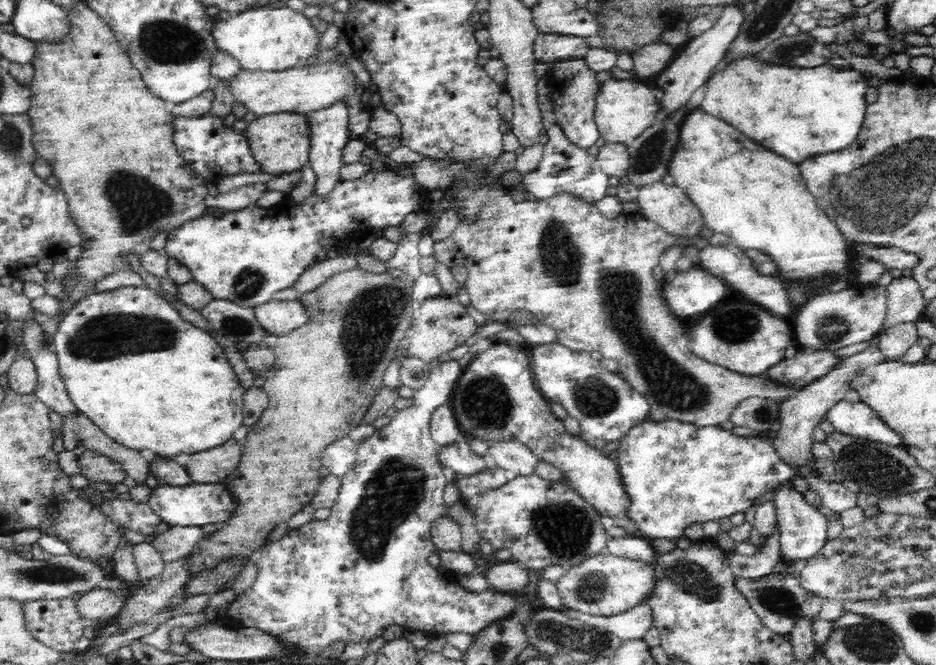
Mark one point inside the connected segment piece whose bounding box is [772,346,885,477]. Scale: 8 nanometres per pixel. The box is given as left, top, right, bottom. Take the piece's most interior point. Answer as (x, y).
(799, 415)

